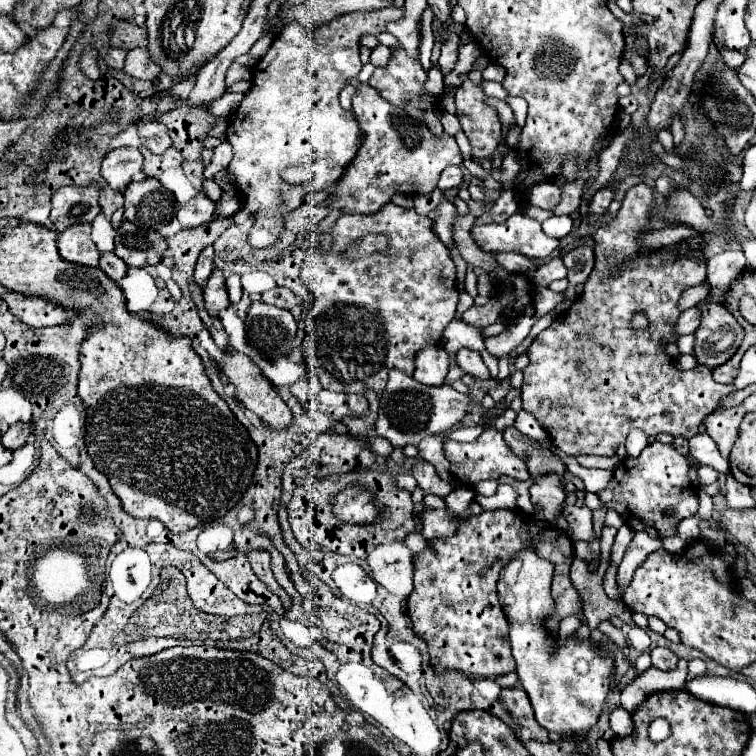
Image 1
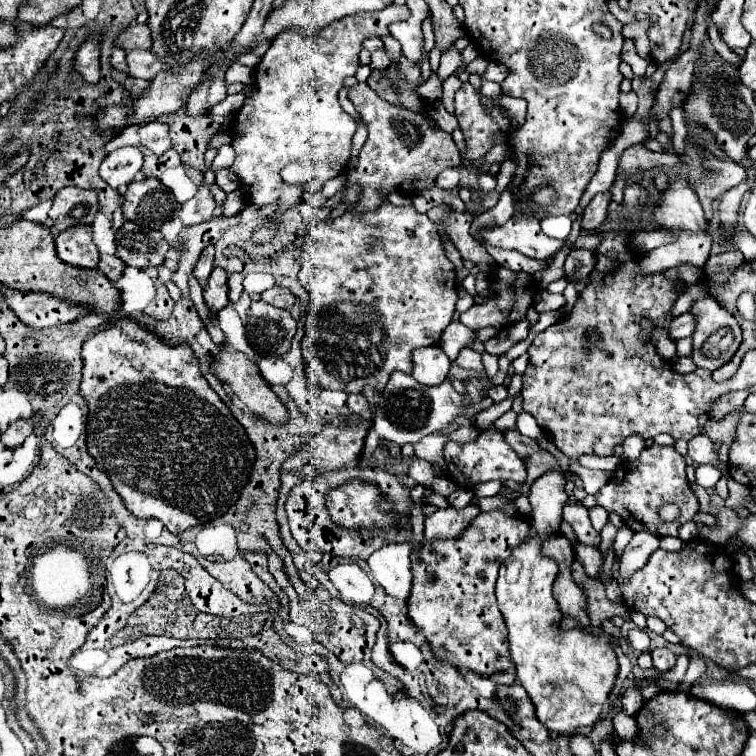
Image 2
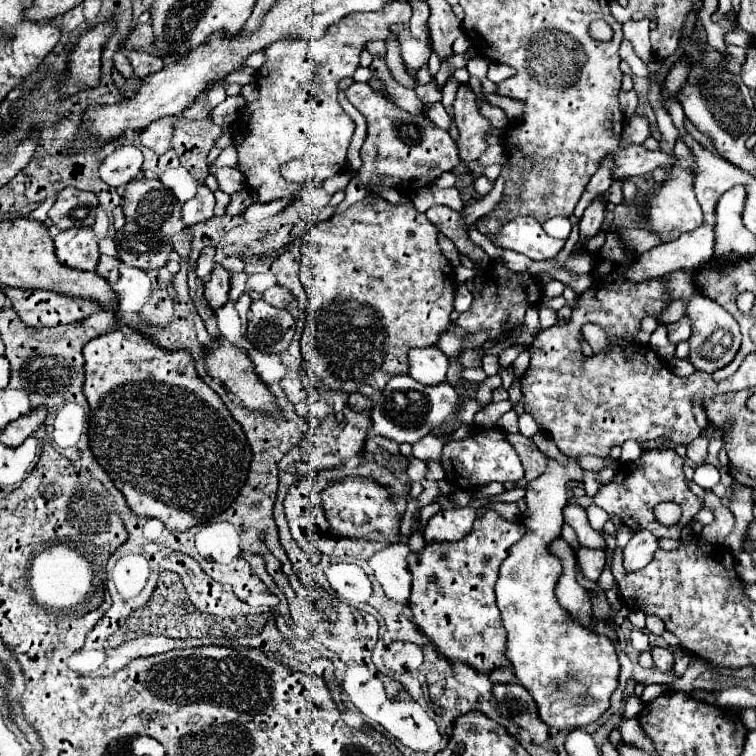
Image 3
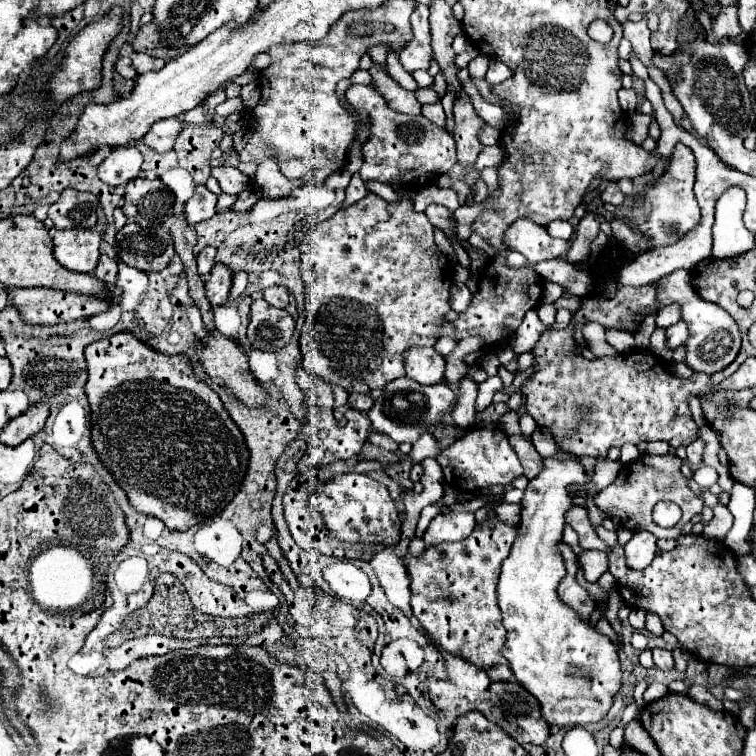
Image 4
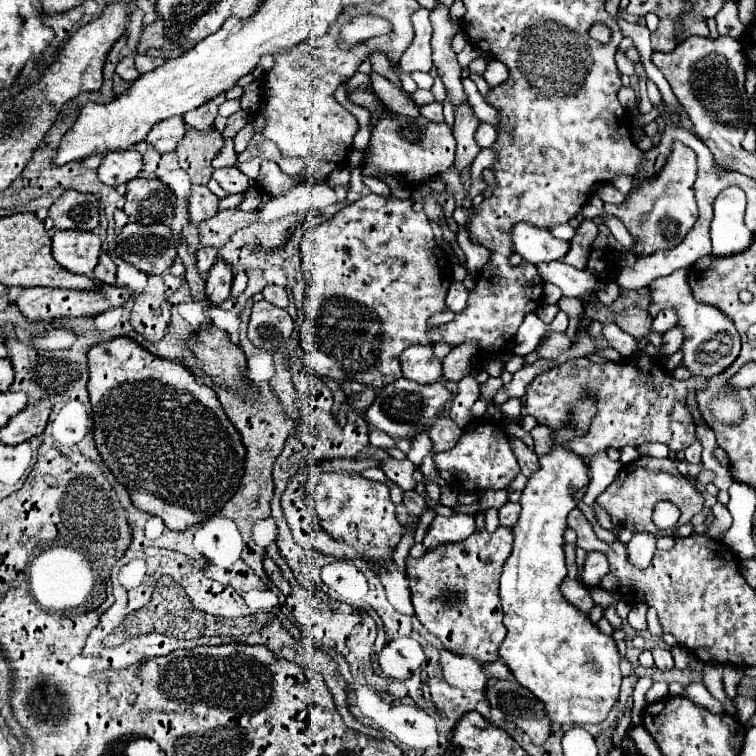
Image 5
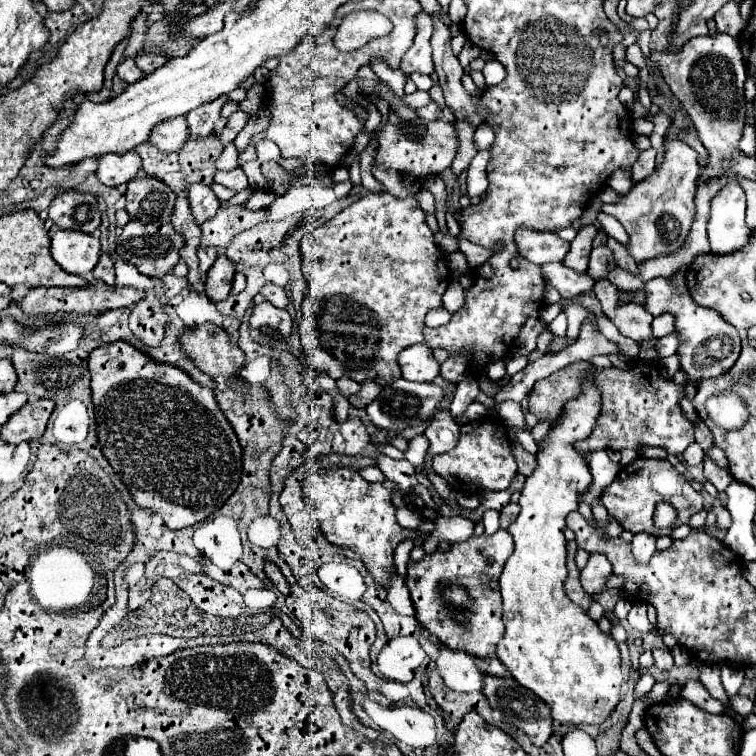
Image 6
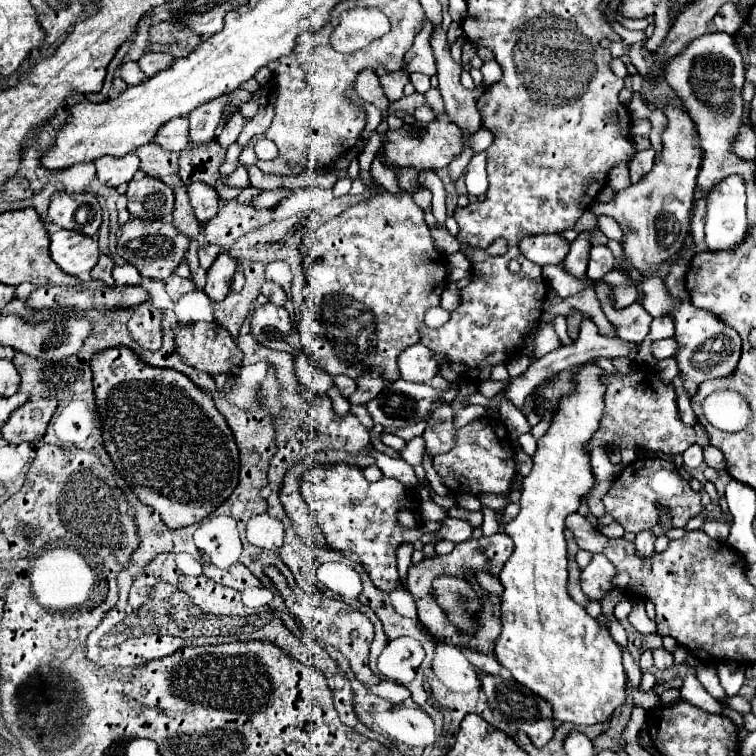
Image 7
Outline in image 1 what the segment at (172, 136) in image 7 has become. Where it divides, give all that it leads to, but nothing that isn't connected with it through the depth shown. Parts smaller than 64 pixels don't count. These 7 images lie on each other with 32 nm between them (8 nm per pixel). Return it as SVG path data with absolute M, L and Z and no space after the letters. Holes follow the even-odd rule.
M150 120L150 122L142 124L138 128L138 136L140 136L142 146L146 146L154 154L162 154L164 150L168 150L168 146L172 146L168 128L158 120Z

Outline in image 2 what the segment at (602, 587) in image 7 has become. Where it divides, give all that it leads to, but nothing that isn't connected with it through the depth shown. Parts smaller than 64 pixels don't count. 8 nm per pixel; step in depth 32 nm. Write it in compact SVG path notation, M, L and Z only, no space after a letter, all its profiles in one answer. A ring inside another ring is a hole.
M580 542L574 546L574 550L576 560L580 560L584 564L586 574L588 576L596 576L600 572L600 566L602 566L602 554L600 554L600 550Z

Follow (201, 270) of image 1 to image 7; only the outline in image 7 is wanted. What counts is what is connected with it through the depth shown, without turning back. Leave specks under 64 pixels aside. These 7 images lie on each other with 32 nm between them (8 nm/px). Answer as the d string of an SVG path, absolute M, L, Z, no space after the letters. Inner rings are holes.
M210 244L210 246L202 246L202 248L198 250L200 268L202 268L202 270L208 270L208 268L212 266L212 262L218 258L218 254L220 254L220 248L216 248L214 244Z

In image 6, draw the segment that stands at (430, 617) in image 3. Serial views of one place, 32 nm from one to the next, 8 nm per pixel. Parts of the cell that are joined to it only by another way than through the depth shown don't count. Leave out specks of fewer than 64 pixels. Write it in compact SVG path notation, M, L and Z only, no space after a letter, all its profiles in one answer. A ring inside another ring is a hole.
M500 528L492 536L488 534L470 536L460 544L452 544L450 550L446 552L436 550L432 554L426 554L420 562L410 560L406 578L418 622L430 634L434 634L446 648L460 650L478 658L496 658L496 646L504 636L502 606L498 602L500 592L494 588L486 588L482 584L482 578L488 578L492 584L496 584L496 578L500 576L500 570L510 554L512 554L512 536L508 530ZM448 584L464 586L470 598L468 608L452 612L452 608L448 608L446 602L442 602L442 586Z

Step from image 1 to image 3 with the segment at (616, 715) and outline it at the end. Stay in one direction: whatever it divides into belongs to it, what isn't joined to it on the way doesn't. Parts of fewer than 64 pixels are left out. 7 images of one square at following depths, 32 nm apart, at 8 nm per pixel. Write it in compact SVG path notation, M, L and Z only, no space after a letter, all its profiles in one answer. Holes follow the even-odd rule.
M620 716L616 728L622 734L622 742L628 742L628 744L634 744L638 748L644 748L646 752L652 752L652 742L646 738L646 734L642 732L642 728L640 728L640 724L638 724L636 718L624 718L624 716Z

